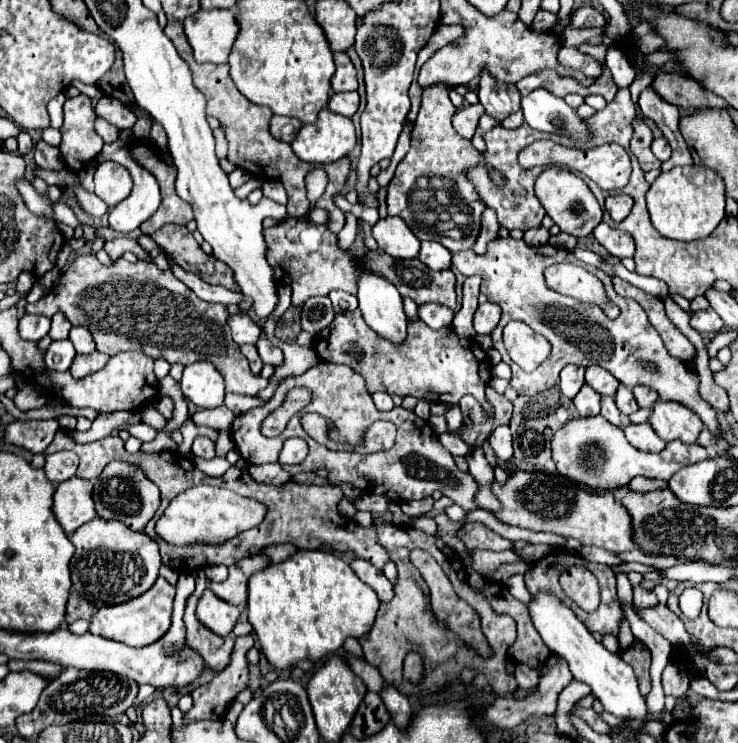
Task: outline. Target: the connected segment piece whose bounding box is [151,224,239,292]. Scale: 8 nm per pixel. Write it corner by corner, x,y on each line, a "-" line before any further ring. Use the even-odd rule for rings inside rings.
165,224
155,234
151,234
151,238
161,248
165,248
173,256
173,260
187,272
197,274
207,284
221,284
233,292
239,292
231,268
215,256
205,256
205,252
201,252
201,246
185,226

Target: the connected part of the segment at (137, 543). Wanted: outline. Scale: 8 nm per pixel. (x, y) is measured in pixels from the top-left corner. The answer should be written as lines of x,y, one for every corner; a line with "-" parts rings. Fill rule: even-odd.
97,516
83,524
83,528
77,528
69,540
75,544
75,554
71,558
73,588
97,608
127,602
147,592
157,580
161,566
159,548
157,542
143,532
133,532
125,524

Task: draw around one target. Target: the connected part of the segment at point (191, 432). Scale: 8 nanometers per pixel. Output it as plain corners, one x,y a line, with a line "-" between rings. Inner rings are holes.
187,418
187,422
183,424
181,434
183,434
183,444
179,446
179,452
183,452
183,456
189,456
191,444
193,444
193,440
195,440
197,436
207,436
207,438
211,438
213,442
217,440
217,430
205,428
205,426
199,428
199,426
195,426
195,424
191,422
191,418

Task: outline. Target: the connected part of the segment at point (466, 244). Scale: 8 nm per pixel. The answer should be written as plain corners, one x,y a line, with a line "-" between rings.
443,82
423,88
421,110
419,110
419,116
417,116
413,132
411,132
411,150
399,162
397,172
395,172
393,180
389,182
387,208
389,208
389,216
401,216
419,240
433,240
433,242
443,244
451,252
459,252
459,250
467,250
475,244
479,228
481,228
481,212
485,210
485,204
479,200
479,194
475,192
473,184
467,182
467,178
463,176
465,168
479,164
481,158
479,158
479,152
471,146
471,142
467,138
459,136
451,124
455,106
449,100
449,92
451,92
451,88

